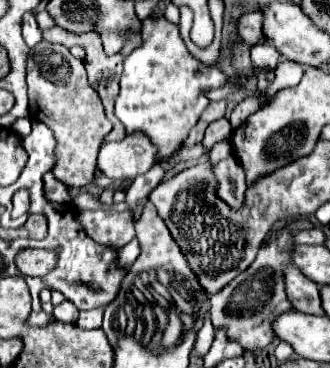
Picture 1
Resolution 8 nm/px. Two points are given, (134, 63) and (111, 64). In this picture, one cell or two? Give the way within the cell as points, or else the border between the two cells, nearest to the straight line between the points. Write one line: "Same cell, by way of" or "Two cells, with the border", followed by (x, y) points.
Two cells, with the border (127, 134), (124, 125), (116, 117), (113, 106), (116, 97), (119, 95), (119, 82), (123, 73), (124, 59), (141, 45), (142, 38), (140, 34)

